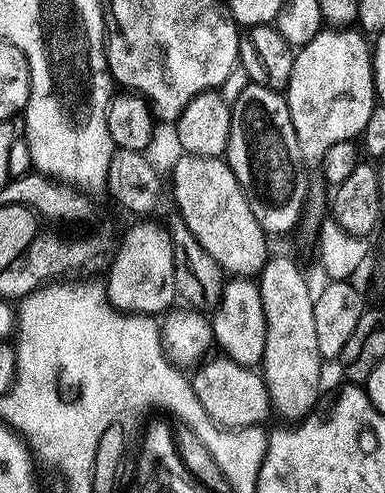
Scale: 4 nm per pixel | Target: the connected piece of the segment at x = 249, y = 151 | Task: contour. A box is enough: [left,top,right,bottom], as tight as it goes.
[227,84,303,235]

